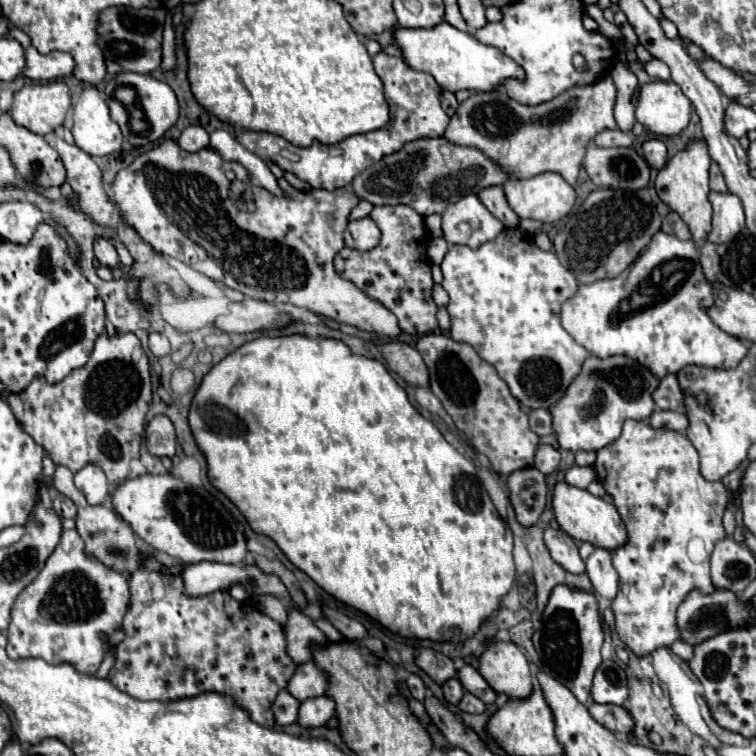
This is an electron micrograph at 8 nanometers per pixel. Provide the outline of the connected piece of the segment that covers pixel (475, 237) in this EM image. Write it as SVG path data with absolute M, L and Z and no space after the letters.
M468 194L446 208L442 214L444 238L450 244L462 244L472 250L496 238L504 224L498 218L492 218L476 194Z

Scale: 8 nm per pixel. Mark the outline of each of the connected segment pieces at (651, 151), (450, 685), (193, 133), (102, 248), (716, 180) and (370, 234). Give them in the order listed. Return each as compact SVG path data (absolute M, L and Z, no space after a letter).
M656 138L646 140L646 142L642 144L642 154L644 154L648 166L654 168L654 170L662 170L662 168L666 166L666 162L668 162L666 146L664 146L662 140L656 140Z
M450 678L448 682L444 682L442 690L444 690L446 702L450 702L450 704L458 704L460 698L462 698L462 694L464 694L464 688L462 688L462 684L460 684L458 678Z
M190 126L182 132L182 136L178 138L178 146L186 152L196 152L196 150L202 150L202 148L208 148L208 142L210 142L210 136L204 128L200 126Z
M96 238L94 240L94 254L98 258L98 262L102 266L108 266L108 268L116 268L120 262L118 262L118 252L114 248L114 244L110 244L106 238Z
M712 164L712 168L710 168L710 188L714 192L726 192L728 190L726 182L724 182L724 176L722 176L722 172L716 164Z
M360 218L346 226L344 240L348 248L354 250L372 250L380 242L380 228L374 224L372 218Z

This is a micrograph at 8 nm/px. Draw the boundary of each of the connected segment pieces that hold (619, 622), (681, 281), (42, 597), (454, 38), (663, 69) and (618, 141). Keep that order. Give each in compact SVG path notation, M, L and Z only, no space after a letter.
M628 420L620 438L602 450L594 464L596 476L614 498L624 526L628 530L626 546L612 552L614 568L620 574L620 590L612 600L616 618L616 634L636 656L646 656L658 648L670 648L678 640L676 608L694 588L708 594L714 590L710 580L710 554L720 538L726 536L722 514L728 508L726 486L722 482L708 482L698 470L698 452L680 432L666 428L650 428L646 422Z
M658 232L648 248L638 256L638 260L628 266L614 280L596 280L594 284L580 284L576 294L568 298L562 306L562 326L568 328L568 334L584 346L596 358L610 358L612 354L624 354L626 358L636 358L640 366L652 370L656 378L674 374L688 364L712 366L712 368L736 368L738 362L746 356L748 346L736 336L722 332L702 310L702 298L712 298L714 290L702 274L698 260L698 246L692 240L682 242L672 234Z
M64 530L46 566L12 606L12 620L6 632L8 656L14 660L42 658L52 664L72 662L80 672L96 674L106 652L102 634L110 636L122 626L128 606L128 578L88 554L76 530Z
M440 22L432 30L398 28L394 40L402 50L406 64L410 64L414 70L432 74L440 84L440 88L448 92L458 92L462 88L476 90L476 92L492 92L500 88L508 78L516 78L516 80L526 78L522 66L518 66L498 48L478 42L472 34L458 30L448 22Z
M652 60L646 64L646 72L650 78L660 78L660 80L670 80L670 70L664 62L660 60Z
M614 128L614 130L602 130L598 136L596 136L596 144L598 146L632 146L632 140L634 136Z

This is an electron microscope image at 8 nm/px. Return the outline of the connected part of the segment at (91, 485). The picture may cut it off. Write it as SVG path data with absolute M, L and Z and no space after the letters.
M92 464L84 466L74 474L74 482L76 482L76 488L84 492L88 504L92 506L102 504L110 494L108 480L104 478L104 472L100 470L100 466L92 466Z

